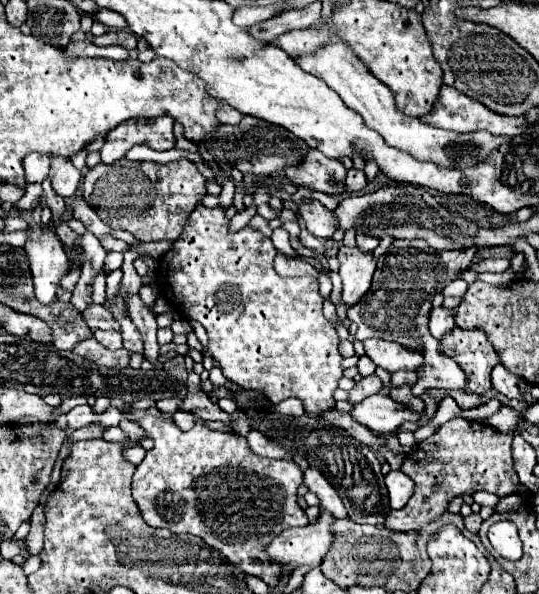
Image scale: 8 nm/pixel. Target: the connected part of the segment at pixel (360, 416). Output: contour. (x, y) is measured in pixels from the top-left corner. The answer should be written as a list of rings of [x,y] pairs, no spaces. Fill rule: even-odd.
[[[381,392],[353,404],[349,414],[355,422],[367,426],[375,434],[391,434],[405,420],[419,420],[419,414],[395,402],[391,396],[383,396]]]

